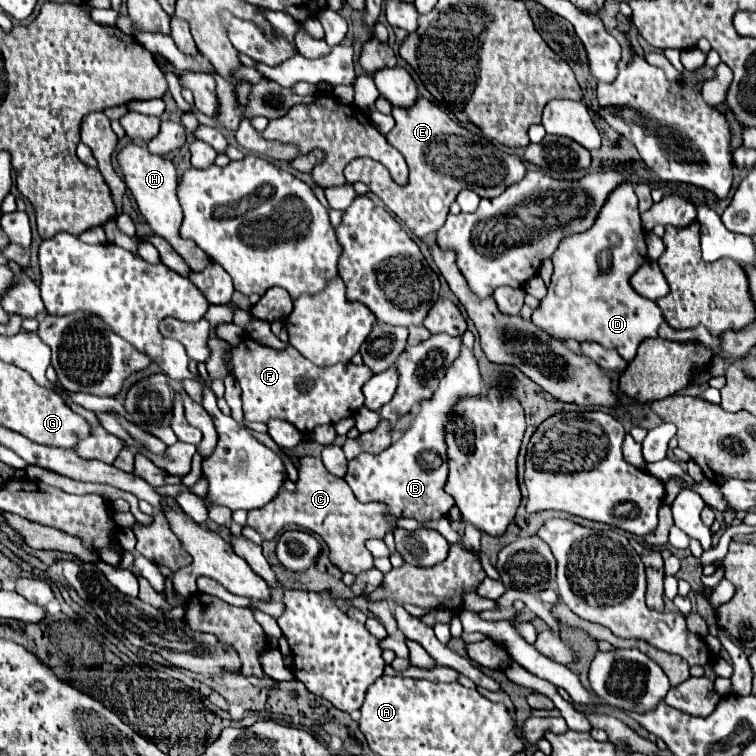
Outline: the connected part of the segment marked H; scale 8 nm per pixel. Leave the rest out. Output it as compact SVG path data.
M128 144L118 152L118 166L122 170L122 178L128 186L128 190L132 192L140 214L144 216L144 220L148 222L148 226L152 228L152 232L156 236L162 236L188 264L188 268L192 272L202 272L206 268L206 264L210 262L208 256L196 248L196 244L192 244L192 240L180 240L180 224L182 224L182 208L178 204L178 196L176 196L176 188L178 188L178 176L176 176L176 168L174 164L158 154L148 152L146 146L140 144Z

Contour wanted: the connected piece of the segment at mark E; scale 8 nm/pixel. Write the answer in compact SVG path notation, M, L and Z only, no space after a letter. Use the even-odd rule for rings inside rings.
M420 98L412 108L394 108L392 116L396 126L386 138L400 150L410 166L408 184L398 186L388 170L370 158L352 160L344 170L344 178L348 184L364 182L418 238L426 238L430 232L436 232L436 228L444 226L450 204L462 190L472 190L480 198L496 198L526 176L526 164L516 154L508 154L484 136L468 132L448 112L426 98Z

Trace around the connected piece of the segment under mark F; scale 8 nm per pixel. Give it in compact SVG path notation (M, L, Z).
M242 340L232 348L232 376L242 388L246 420L264 422L268 418L280 418L308 434L320 424L336 424L360 410L364 400L364 396L360 396L360 386L364 386L374 372L364 364L356 366L352 362L320 368L304 360L292 346L272 350L254 340Z

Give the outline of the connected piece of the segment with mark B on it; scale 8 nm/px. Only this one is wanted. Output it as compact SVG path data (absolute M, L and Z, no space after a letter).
M462 346L460 358L448 368L442 378L436 396L420 404L420 412L414 418L414 424L404 432L400 440L390 444L378 456L360 454L356 460L348 462L348 472L344 480L352 488L354 496L360 502L384 502L388 520L414 518L424 524L428 520L440 520L448 516L448 510L454 506L454 498L444 492L448 478L448 458L444 444L444 426L450 420L452 406L460 396L476 396L482 392L482 378L474 354Z

